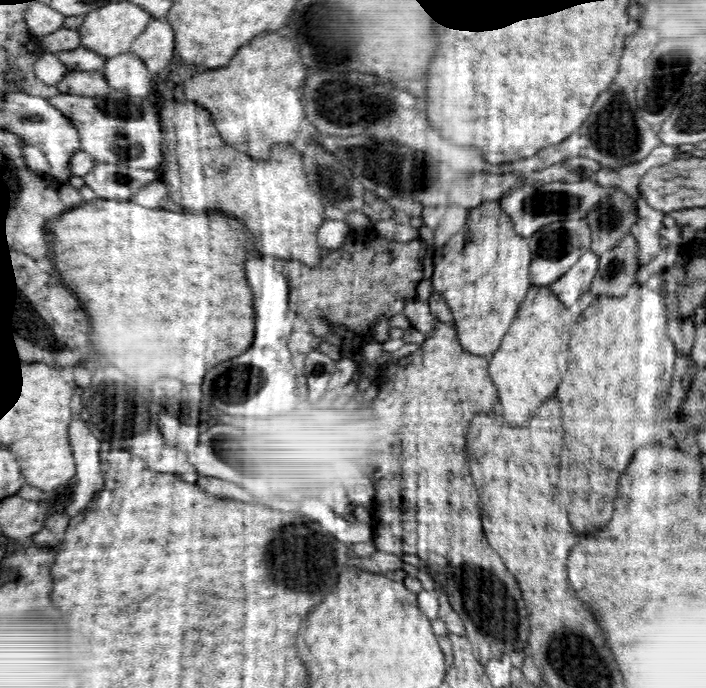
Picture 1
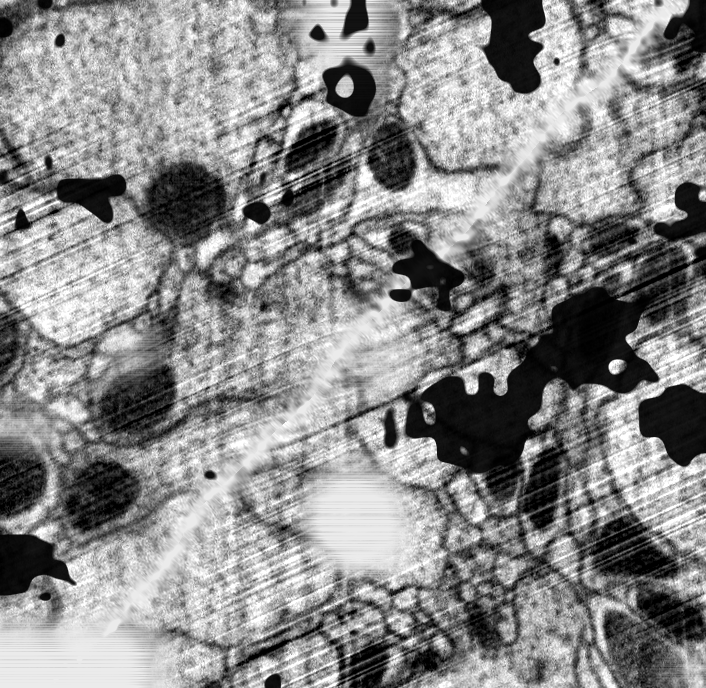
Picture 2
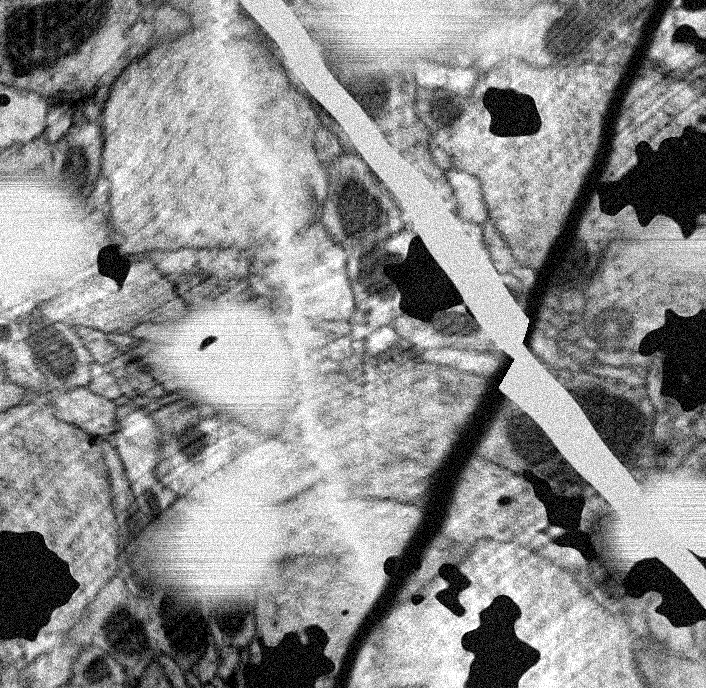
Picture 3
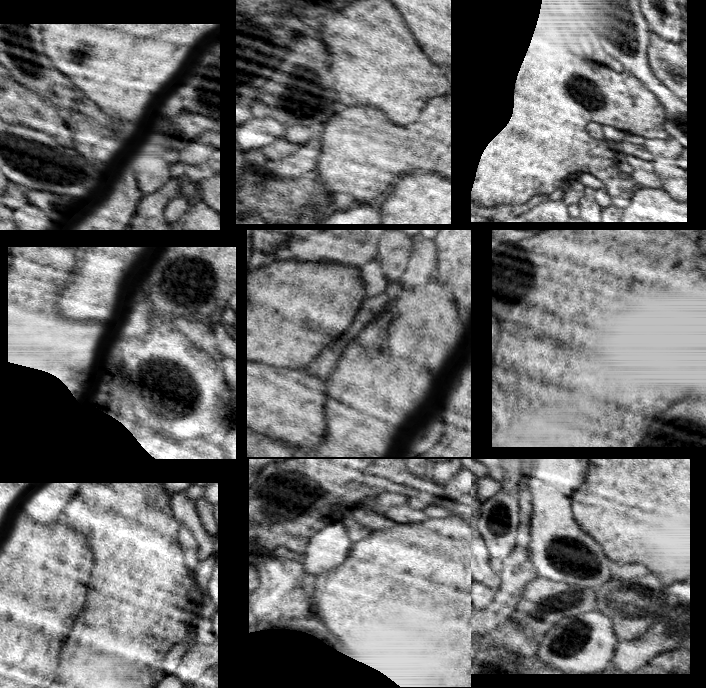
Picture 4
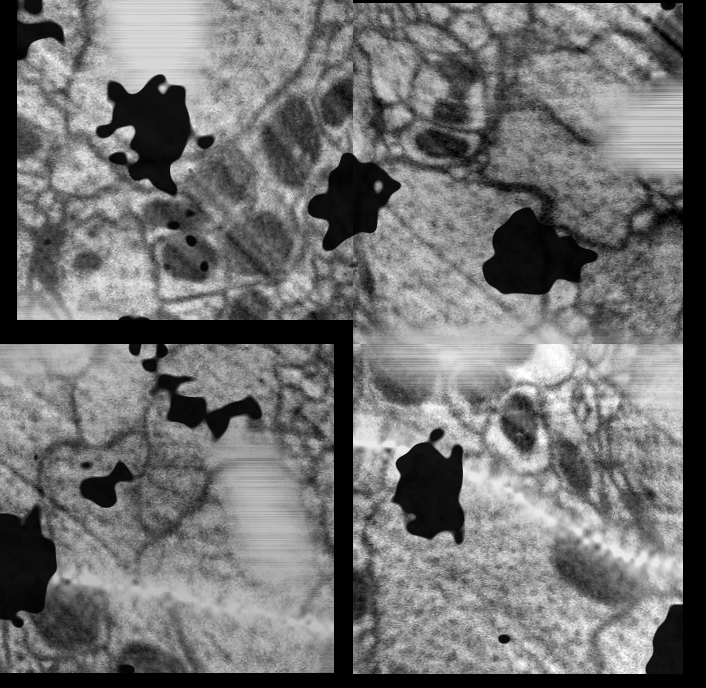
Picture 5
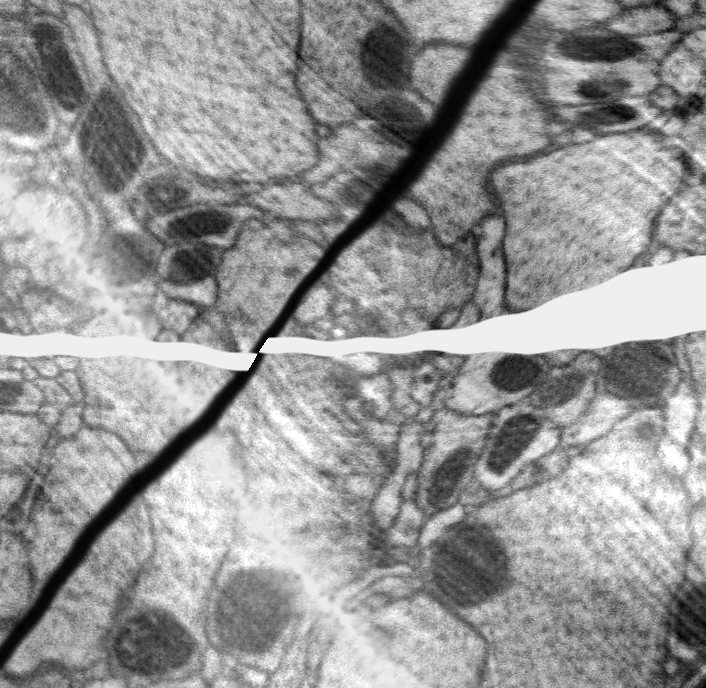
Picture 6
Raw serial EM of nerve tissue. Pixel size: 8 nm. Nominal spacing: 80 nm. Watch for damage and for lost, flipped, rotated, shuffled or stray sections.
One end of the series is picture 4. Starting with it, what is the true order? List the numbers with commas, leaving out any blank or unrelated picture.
4, 2, 1, 6, 5, 3

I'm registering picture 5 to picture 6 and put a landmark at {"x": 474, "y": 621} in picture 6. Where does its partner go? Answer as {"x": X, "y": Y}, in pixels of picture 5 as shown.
{"x": 597, "y": 612}

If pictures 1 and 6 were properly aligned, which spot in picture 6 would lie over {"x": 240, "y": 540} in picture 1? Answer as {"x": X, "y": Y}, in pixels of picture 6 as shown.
{"x": 524, "y": 532}

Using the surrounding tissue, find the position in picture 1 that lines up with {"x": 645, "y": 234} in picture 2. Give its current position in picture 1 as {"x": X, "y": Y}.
{"x": 312, "y": 130}

